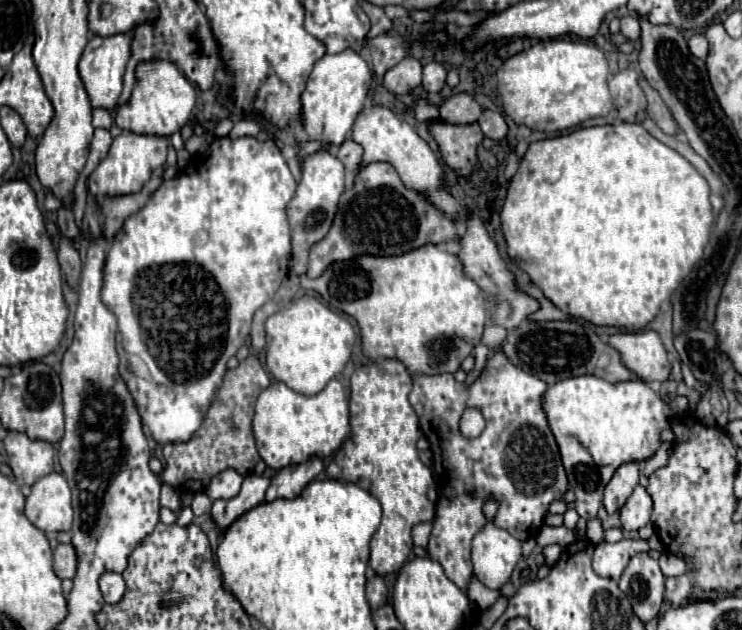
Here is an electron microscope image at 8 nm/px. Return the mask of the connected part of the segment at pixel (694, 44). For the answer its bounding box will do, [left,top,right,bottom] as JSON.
[689,35,709,59]

